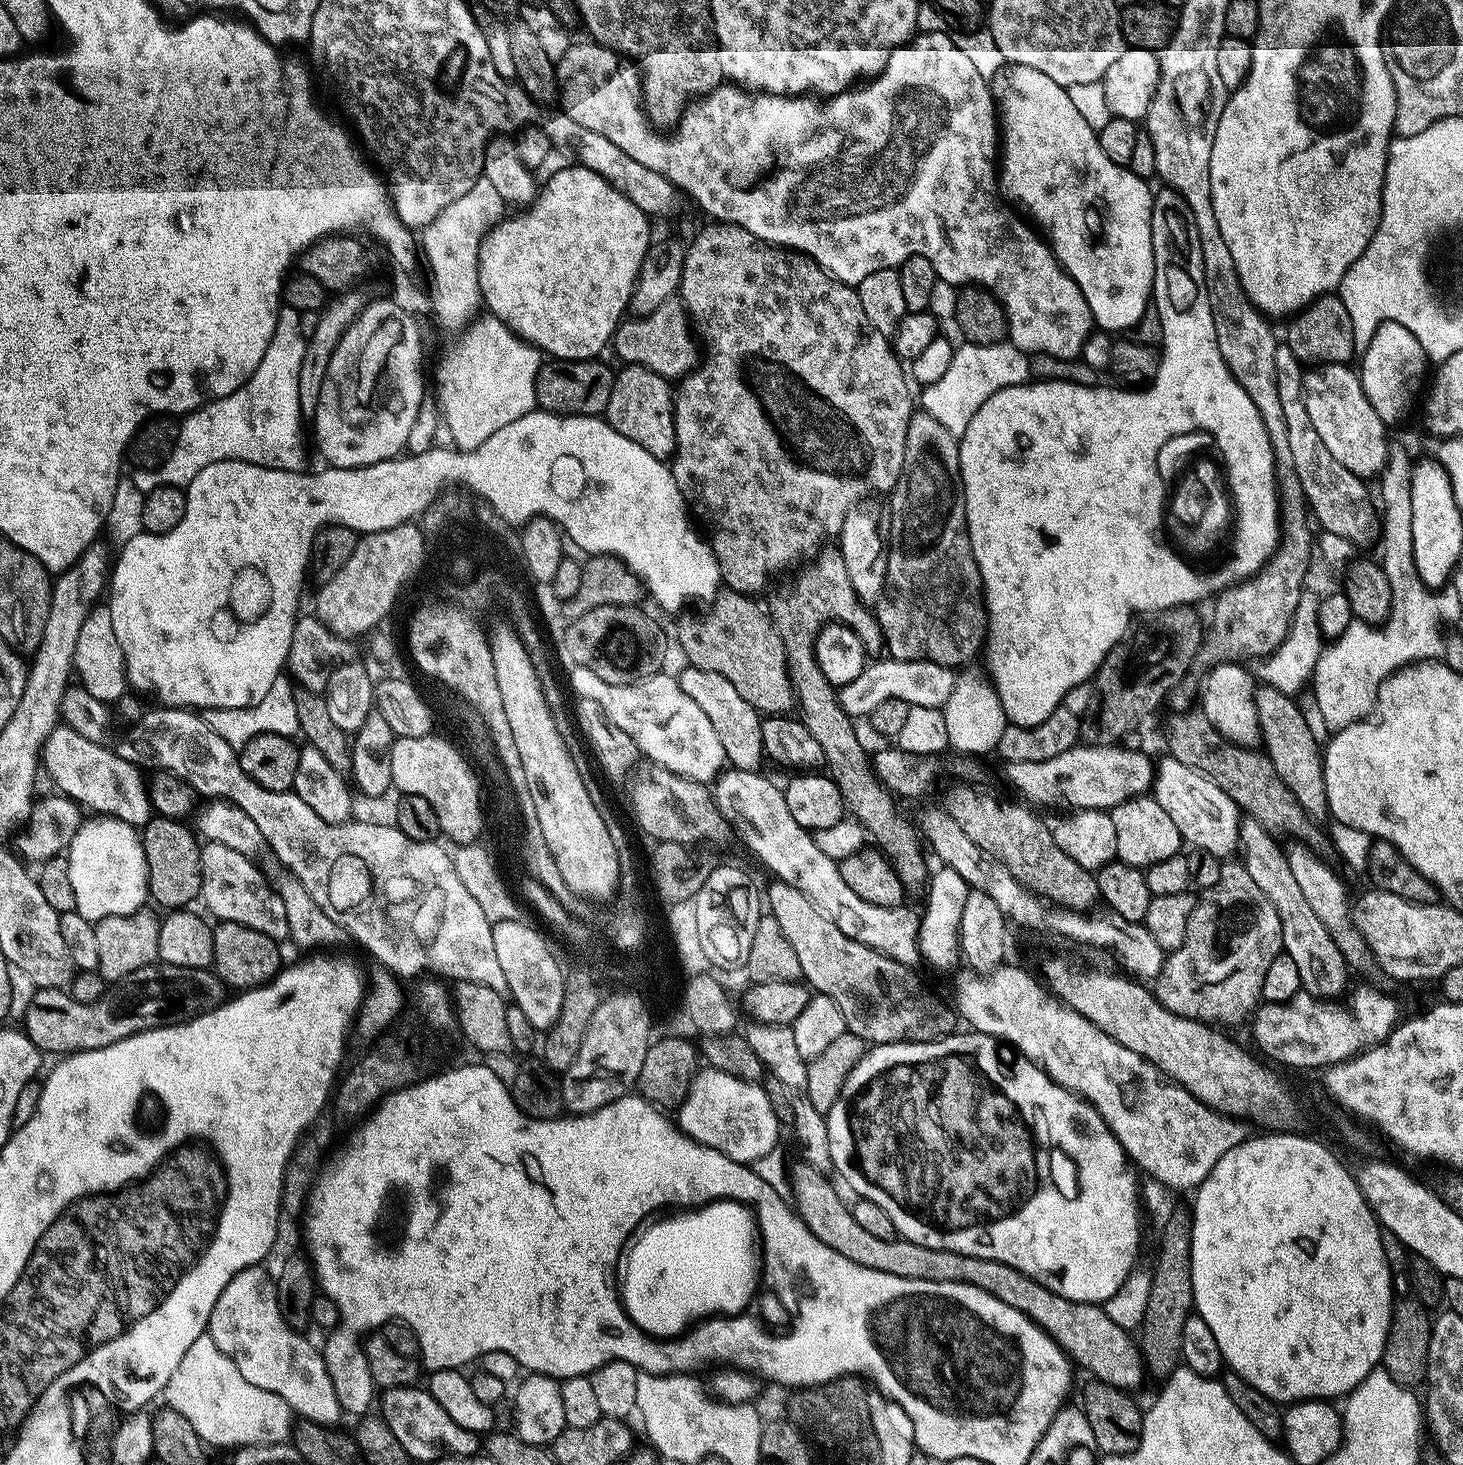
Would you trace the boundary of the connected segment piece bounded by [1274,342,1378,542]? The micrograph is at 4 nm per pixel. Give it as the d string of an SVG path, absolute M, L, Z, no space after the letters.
M1277 343L1274 374L1278 386L1278 402L1282 402L1282 414L1286 418L1286 430L1290 438L1292 469L1302 486L1304 499L1315 523L1317 520L1325 532L1358 542L1372 527L1377 527L1378 512L1375 507L1372 509L1372 500L1368 497L1365 481L1346 470L1346 466L1342 466L1342 462L1338 462L1338 458L1334 458L1330 450L1326 450L1322 438L1318 438L1318 430L1314 430L1310 413L1306 411L1304 373L1302 361L1289 350L1287 343Z

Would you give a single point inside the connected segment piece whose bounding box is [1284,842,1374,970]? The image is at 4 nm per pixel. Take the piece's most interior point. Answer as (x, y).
(1321, 886)

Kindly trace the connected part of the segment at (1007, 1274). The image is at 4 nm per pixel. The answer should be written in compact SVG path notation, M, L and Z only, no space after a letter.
M805 1162L797 1163L790 1168L790 1196L794 1210L810 1232L820 1242L825 1242L832 1252L843 1254L852 1262L858 1262L867 1268L898 1274L899 1277L918 1278L920 1281L956 1281L986 1290L999 1301L1006 1302L1008 1306L1013 1306L1035 1321L1079 1367L1081 1364L1086 1371L1093 1372L1096 1375L1093 1377L1099 1383L1133 1390L1132 1388L1146 1380L1144 1353L1141 1352L1133 1333L1114 1322L1099 1303L1087 1304L1062 1298L1062 1294L1054 1294L1054 1290L1034 1282L1028 1275L1012 1266L1006 1266L1005 1263L994 1262L993 1259L919 1246L903 1238L877 1238L853 1220L851 1207L844 1204L825 1173Z

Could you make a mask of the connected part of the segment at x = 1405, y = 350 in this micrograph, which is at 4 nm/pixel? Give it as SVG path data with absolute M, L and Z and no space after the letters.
M1387 320L1378 325L1374 338L1370 338L1370 346L1363 349L1362 356L1364 361L1358 364L1360 385L1378 418L1382 418L1386 426L1406 419L1420 387L1421 392L1425 387L1424 371L1430 367L1428 355L1422 350L1422 342L1418 342L1406 326Z

